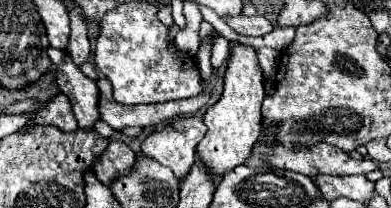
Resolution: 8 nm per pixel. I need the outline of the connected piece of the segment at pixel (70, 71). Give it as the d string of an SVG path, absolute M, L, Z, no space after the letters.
M69 56L57 68L57 86L63 94L69 96L79 128L93 130L95 122L101 120L101 116L99 116L99 88L93 80L89 80L71 62Z

